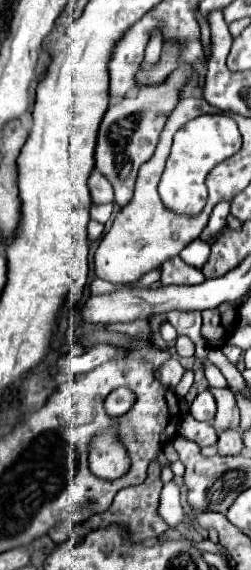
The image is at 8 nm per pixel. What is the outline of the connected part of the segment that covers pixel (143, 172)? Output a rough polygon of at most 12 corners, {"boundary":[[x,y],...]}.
{"boundary":[[183,98],[133,200],[95,252],[97,278],[133,284],[201,236],[213,206],[169,214],[157,184],[177,128],[217,110]]}

